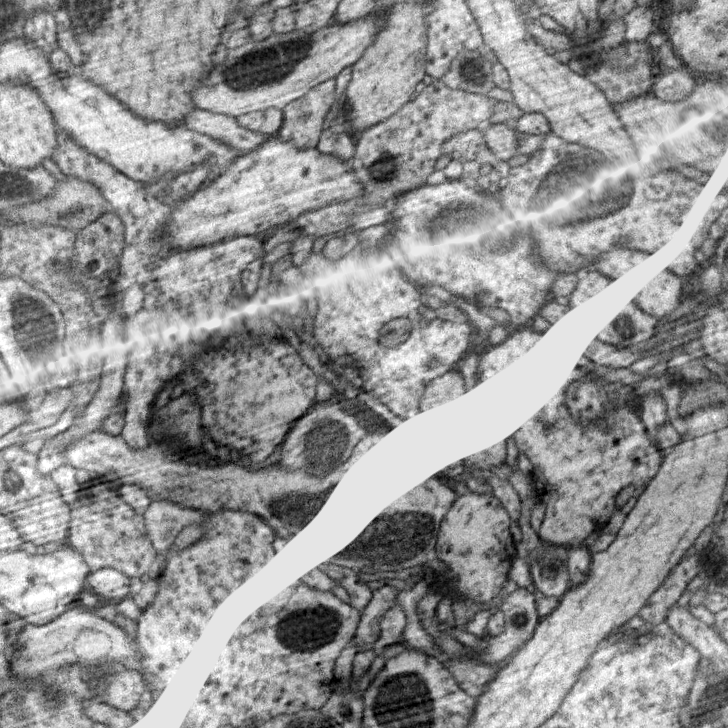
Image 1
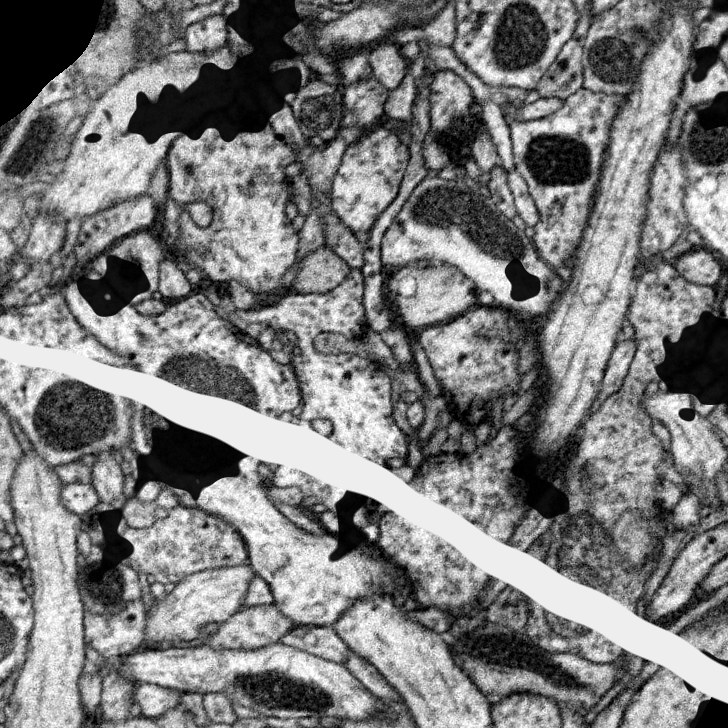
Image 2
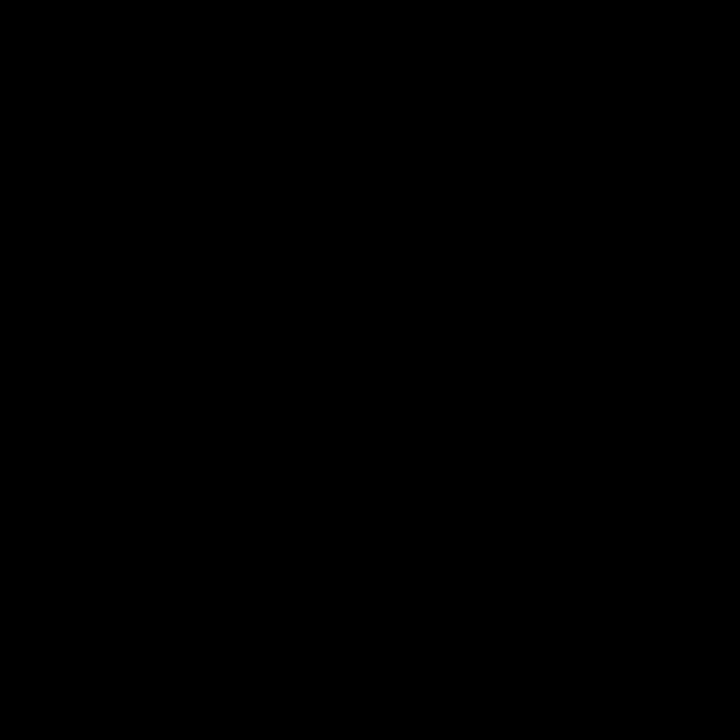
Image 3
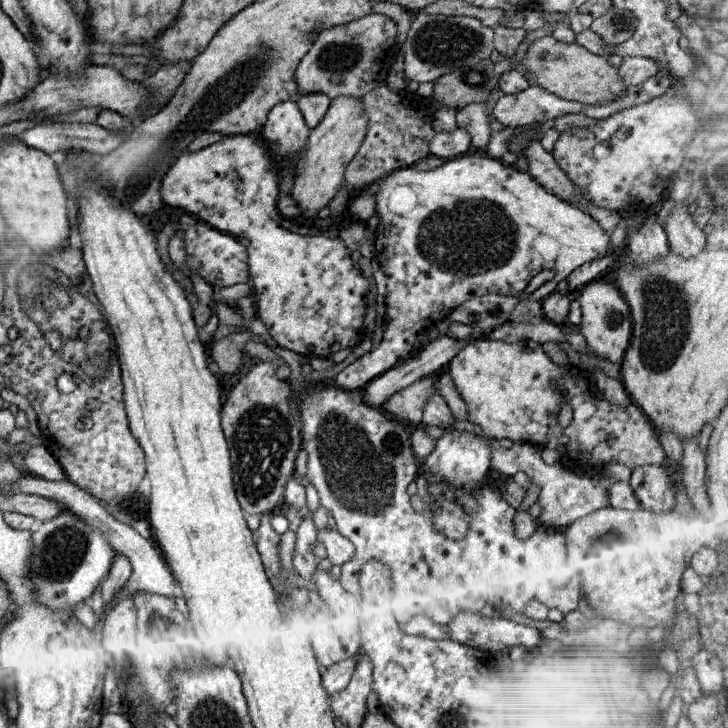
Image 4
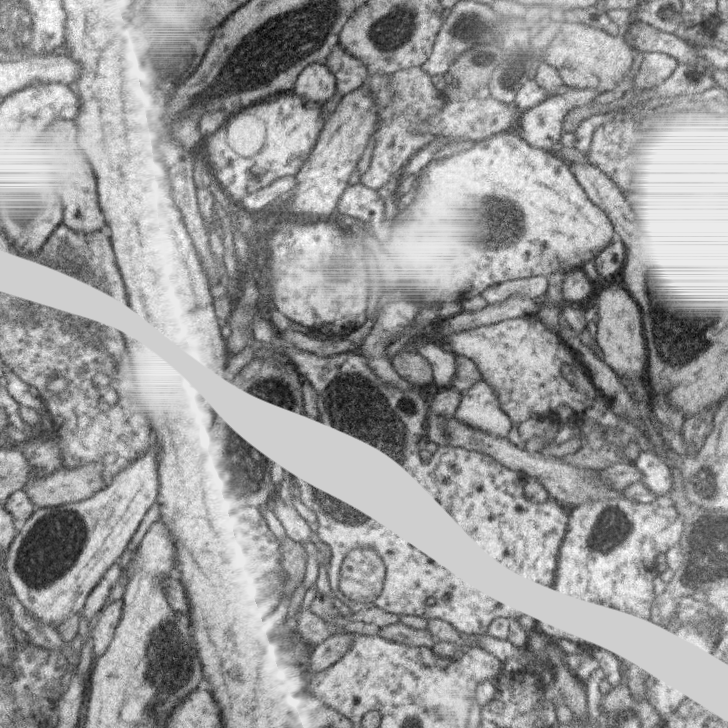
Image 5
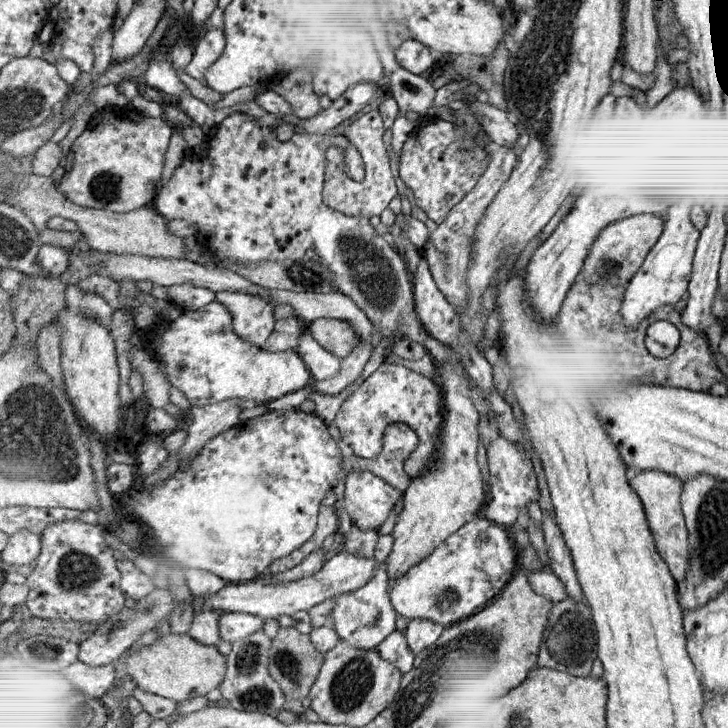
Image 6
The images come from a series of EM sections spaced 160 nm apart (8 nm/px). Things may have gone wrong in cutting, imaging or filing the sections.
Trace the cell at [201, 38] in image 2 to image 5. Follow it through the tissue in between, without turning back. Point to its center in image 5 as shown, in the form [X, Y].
[656, 475]

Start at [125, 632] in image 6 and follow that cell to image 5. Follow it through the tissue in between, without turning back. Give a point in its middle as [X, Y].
[657, 68]

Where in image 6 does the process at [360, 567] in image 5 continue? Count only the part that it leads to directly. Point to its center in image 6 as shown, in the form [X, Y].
[370, 196]

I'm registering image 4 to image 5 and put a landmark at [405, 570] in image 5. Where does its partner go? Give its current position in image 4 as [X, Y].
[421, 563]

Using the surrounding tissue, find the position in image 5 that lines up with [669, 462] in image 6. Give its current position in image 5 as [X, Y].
[69, 241]

